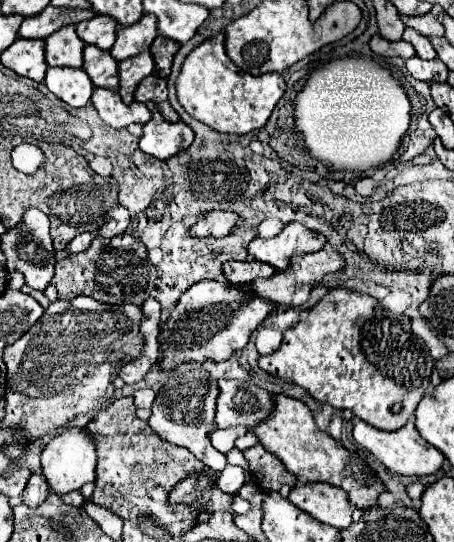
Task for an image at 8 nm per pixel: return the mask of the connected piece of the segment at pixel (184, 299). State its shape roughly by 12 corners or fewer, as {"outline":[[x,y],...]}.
{"outline":[[192,285],[160,327],[162,369],[224,361],[274,303]]}

